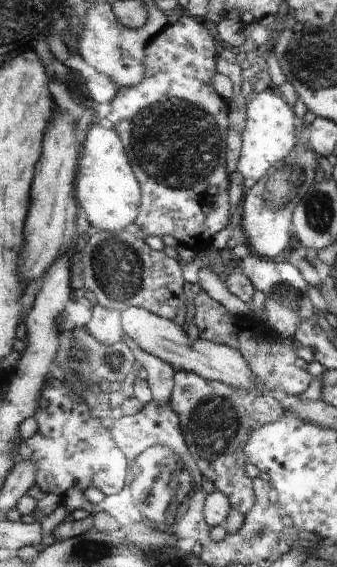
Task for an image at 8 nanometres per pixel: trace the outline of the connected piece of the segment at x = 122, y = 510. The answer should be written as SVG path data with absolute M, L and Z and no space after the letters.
M126 483L126 487L124 487L124 491L120 491L120 495L114 495L114 497L106 497L104 501L100 501L98 505L96 503L92 503L92 501L88 501L88 497L86 497L86 491L82 491L82 489L72 489L72 491L68 491L66 495L64 495L64 505L70 509L70 511L74 511L74 509L86 509L90 515L96 515L98 511L108 511L114 519L118 519L118 523L130 523L130 521L140 521L140 519L144 519L138 511L136 511L136 507L134 507L134 503L130 501L130 497L132 497L132 493L130 493L130 489L128 489L128 483Z

